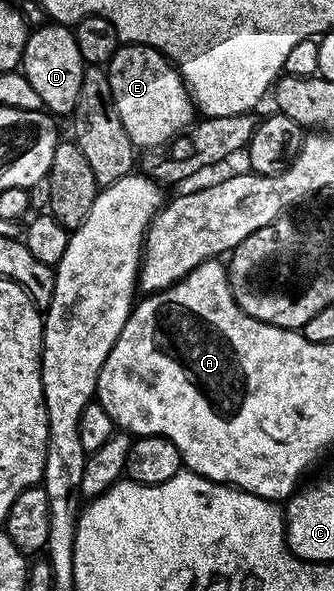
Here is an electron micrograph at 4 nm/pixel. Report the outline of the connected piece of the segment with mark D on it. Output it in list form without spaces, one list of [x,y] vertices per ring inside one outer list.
[[[49,22],[41,28],[29,31],[24,47],[22,71],[30,86],[34,86],[35,92],[38,93],[41,105],[49,113],[57,117],[67,117],[75,112],[78,94],[82,90],[82,74],[85,67],[82,54],[78,54],[78,42],[74,42],[71,27]]]

